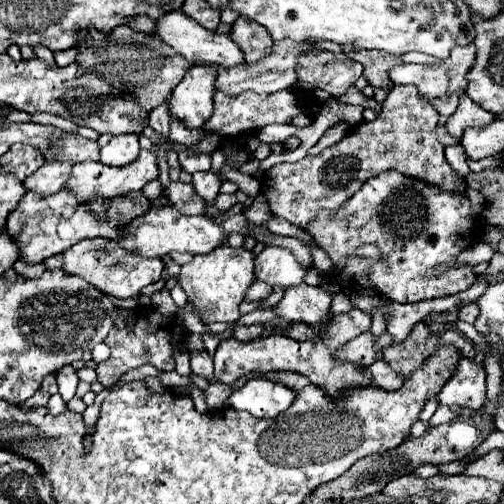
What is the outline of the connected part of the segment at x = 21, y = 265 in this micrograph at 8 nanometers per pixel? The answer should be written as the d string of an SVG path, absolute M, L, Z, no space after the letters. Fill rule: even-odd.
M18 259L13 265L13 269L15 269L16 273L19 275L34 279L34 278L39 278L45 271L46 267L43 263L31 265L25 263L21 259Z

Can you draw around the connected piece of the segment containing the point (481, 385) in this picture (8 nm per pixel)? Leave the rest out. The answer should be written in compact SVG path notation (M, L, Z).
M461 359L455 377L439 393L439 403L481 409L485 401L485 367L475 359Z

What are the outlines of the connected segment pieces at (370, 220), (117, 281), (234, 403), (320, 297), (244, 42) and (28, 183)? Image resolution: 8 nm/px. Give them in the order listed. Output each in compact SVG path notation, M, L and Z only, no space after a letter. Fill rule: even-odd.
M385 171L377 177L371 177L337 211L337 215L319 211L317 219L307 227L317 245L327 251L335 263L333 279L341 287L351 287L361 273L369 271L377 295L397 303L415 303L421 299L445 297L469 289L475 281L471 267L449 269L437 279L425 277L425 271L437 263L453 261L465 247L471 245L475 229L477 223L471 217L471 203L467 197L457 193L441 193L437 187L413 177L405 177L397 171ZM367 243L377 245L383 251L383 257L355 257L355 249Z
M103 239L79 241L63 253L63 259L65 259L65 269L63 269L65 273L79 275L85 281L89 281L93 287L97 287L99 291L109 293L117 299L137 297L145 285L161 279L161 273L165 267L161 259L147 259L147 257L131 255L125 249L121 249L119 245L115 245L113 241L103 245Z
M249 379L243 387L235 389L225 401L227 407L245 409L253 417L271 419L293 404L296 392L269 379Z
M301 283L301 287L287 287L285 297L275 305L277 315L285 323L307 323L311 327L323 327L329 317L331 295L323 287L311 287Z
M237 19L231 29L231 39L243 49L247 63L257 63L263 55L271 53L273 39L265 27L251 19Z
M53 161L53 163L45 163L43 167L39 167L29 179L23 181L23 187L27 191L37 191L37 195L53 195L57 193L65 179L69 179L73 163L61 163L61 161Z

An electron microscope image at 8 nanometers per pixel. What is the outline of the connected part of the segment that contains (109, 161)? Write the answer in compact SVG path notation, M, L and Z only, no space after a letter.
M115 135L105 147L101 147L101 163L111 167L125 167L125 163L133 163L133 159L137 159L137 151L141 151L139 135Z

